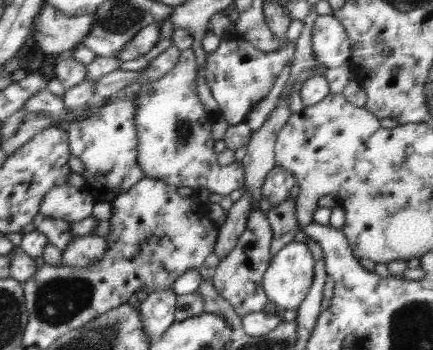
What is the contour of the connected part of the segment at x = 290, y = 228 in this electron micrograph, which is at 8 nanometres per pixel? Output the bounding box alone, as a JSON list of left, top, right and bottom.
[266,197,303,255]

